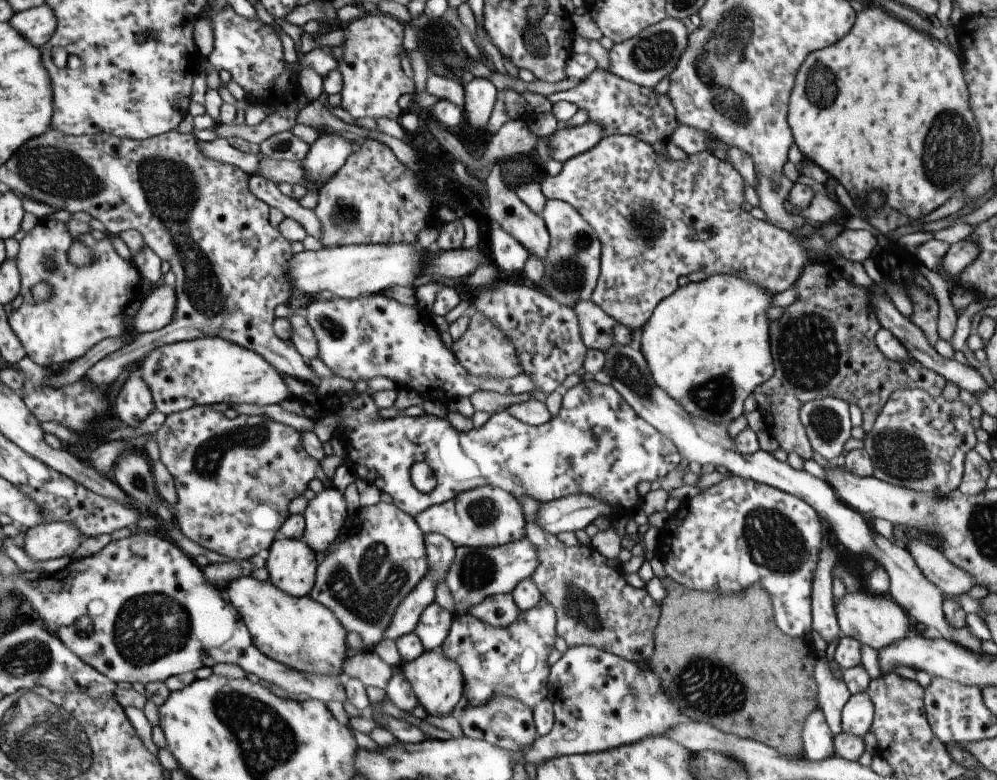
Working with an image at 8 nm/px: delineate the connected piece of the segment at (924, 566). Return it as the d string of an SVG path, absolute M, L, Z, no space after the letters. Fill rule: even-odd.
M909 539L904 547L928 581L944 594L960 597L977 585L972 574L954 566L941 551L913 539Z

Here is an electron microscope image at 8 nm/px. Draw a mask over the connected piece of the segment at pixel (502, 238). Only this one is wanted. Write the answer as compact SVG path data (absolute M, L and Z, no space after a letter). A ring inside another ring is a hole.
M495 225L490 231L489 243L494 256L492 264L503 271L523 271L523 267L531 254L526 251L526 248L516 238Z

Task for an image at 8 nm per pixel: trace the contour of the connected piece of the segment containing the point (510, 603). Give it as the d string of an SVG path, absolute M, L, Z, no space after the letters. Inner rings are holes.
M510 593L494 595L471 607L465 614L480 620L490 627L506 627L514 624L521 614Z

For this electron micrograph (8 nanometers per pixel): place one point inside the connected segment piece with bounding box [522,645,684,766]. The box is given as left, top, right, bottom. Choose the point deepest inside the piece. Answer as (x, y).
(600, 701)

